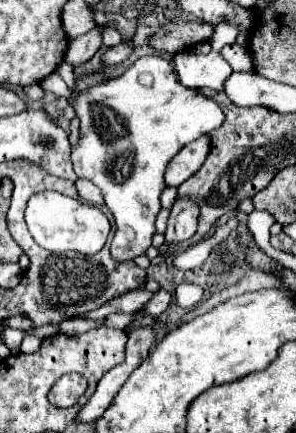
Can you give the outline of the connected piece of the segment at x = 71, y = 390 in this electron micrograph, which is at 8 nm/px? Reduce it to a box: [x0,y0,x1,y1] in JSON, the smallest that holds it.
[50,376,86,408]

